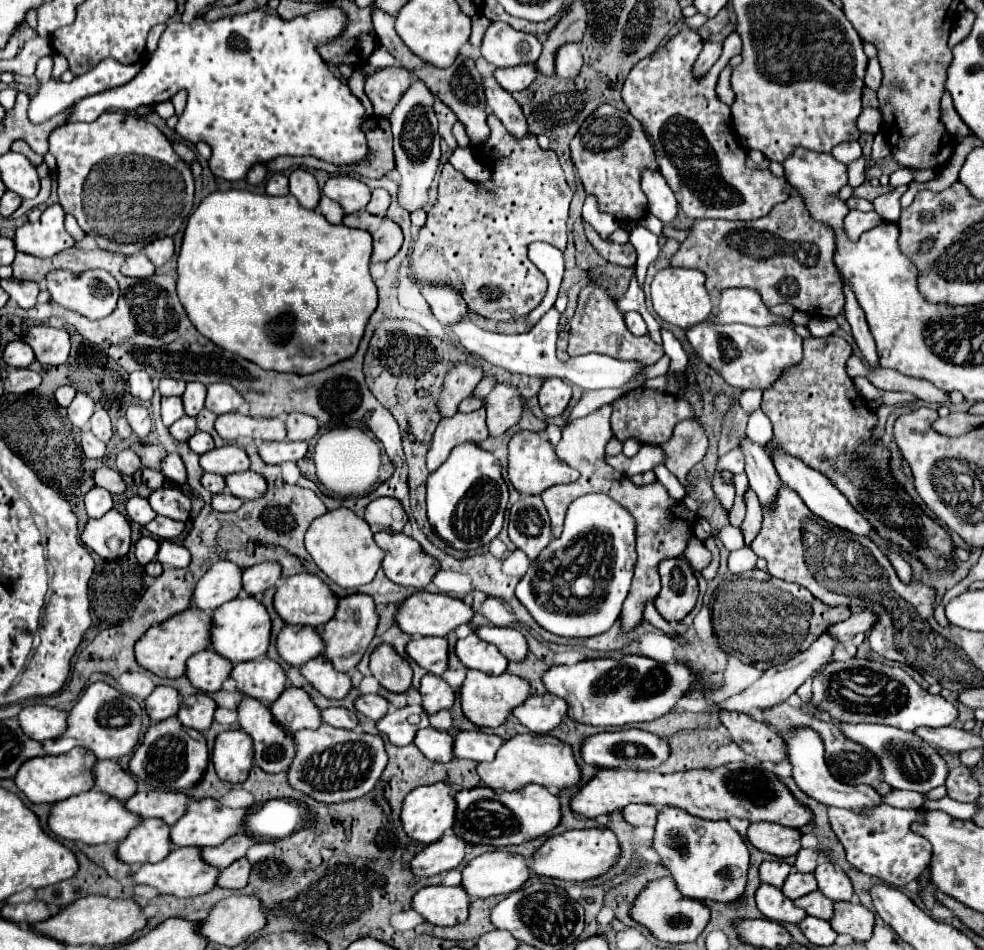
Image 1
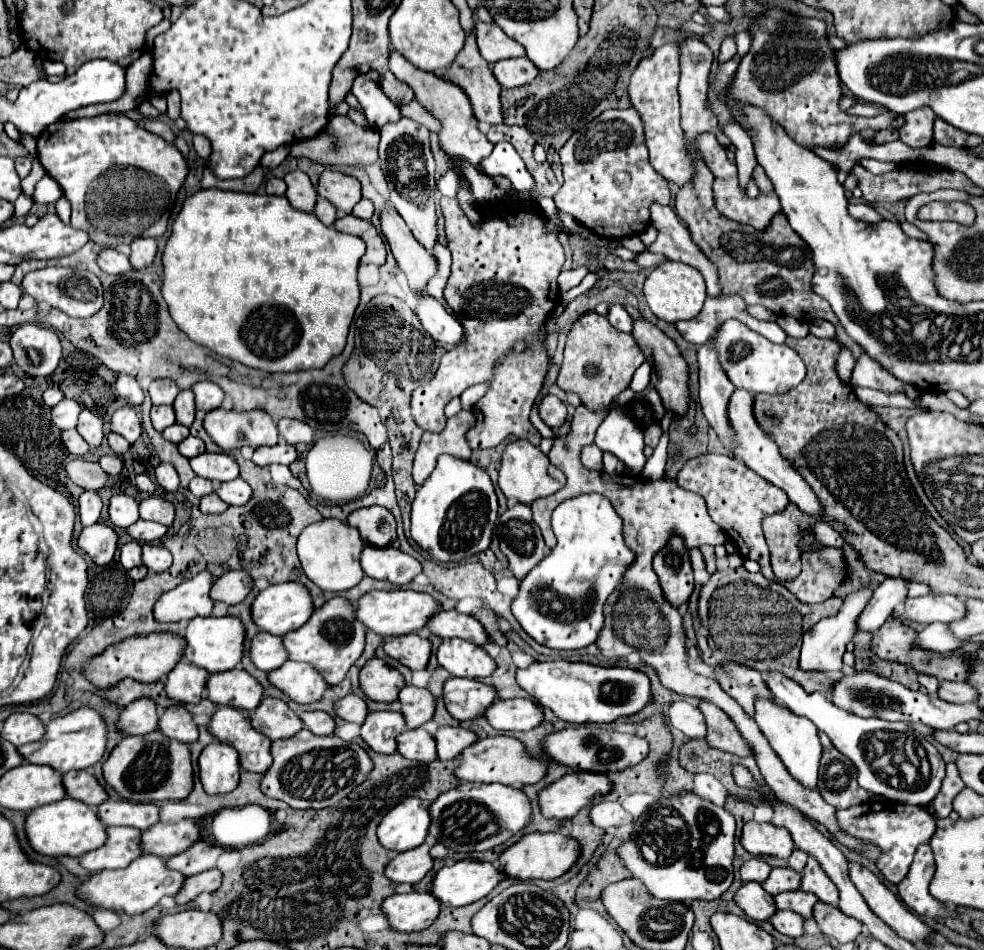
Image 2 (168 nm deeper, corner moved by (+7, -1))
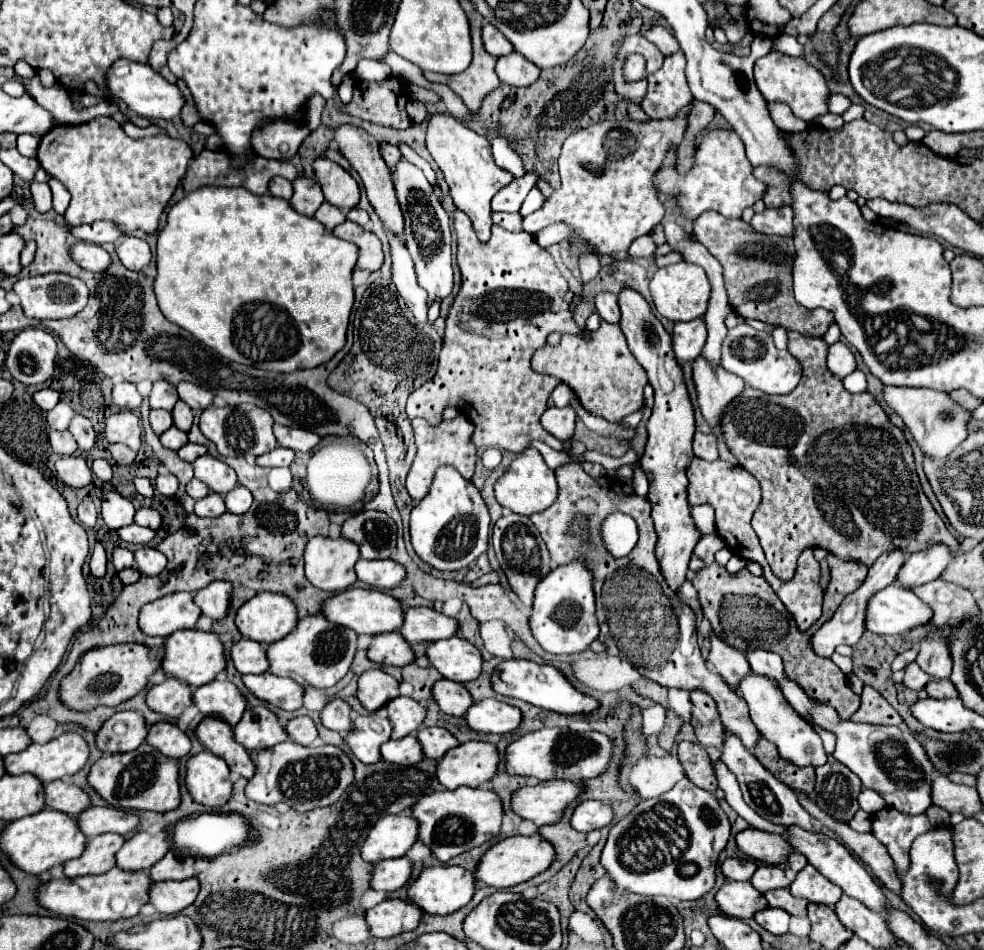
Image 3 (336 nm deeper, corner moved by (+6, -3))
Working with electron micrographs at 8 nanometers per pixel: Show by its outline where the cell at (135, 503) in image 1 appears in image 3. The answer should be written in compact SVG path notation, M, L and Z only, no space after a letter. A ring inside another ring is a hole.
M106 492L102 498L102 510L100 510L104 522L112 530L120 530L122 526L130 526L134 522L136 508L130 500L120 496L118 492Z

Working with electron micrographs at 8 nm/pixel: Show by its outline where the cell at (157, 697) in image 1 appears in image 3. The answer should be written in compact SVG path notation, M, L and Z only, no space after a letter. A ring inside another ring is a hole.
M134 710L116 712L96 732L96 744L102 752L130 752L136 750L148 734L148 726L142 714Z

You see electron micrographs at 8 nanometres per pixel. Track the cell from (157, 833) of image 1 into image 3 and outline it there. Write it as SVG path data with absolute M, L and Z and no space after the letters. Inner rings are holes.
M100 834L88 840L86 850L80 858L64 864L64 874L68 878L86 876L86 874L104 874L116 866L116 852L126 842L118 834Z

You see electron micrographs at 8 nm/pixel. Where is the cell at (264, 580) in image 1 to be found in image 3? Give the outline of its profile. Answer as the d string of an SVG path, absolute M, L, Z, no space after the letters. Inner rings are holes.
M216 580L216 582L208 584L206 588L198 590L194 594L194 602L200 606L200 610L202 610L204 616L220 620L220 618L224 618L228 614L232 594L234 594L232 582Z

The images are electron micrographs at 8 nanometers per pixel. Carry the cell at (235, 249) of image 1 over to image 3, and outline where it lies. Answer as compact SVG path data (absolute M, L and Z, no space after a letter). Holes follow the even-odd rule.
M204 186L192 194L186 194L178 204L174 204L168 212L168 222L158 234L158 250L156 250L156 264L158 264L158 274L154 282L156 298L160 304L162 314L166 320L178 324L180 328L188 330L194 338L198 338L202 344L210 346L212 350L220 352L224 358L246 364L252 368L260 370L272 370L272 372L292 372L300 368L316 368L324 362L328 362L336 352L340 352L346 344L346 328L348 328L348 318L350 310L354 304L354 288L352 288L352 270L356 266L358 258L356 246L352 242L344 242L330 234L320 222L314 218L296 214L292 210L290 202L284 198L276 198L270 194L256 196L248 190L242 188L218 188L218 186Z

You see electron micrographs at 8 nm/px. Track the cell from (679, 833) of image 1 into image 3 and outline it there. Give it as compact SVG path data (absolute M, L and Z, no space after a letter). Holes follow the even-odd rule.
M688 778L680 780L670 792L640 802L626 818L616 822L608 834L608 842L602 850L602 866L612 876L616 888L632 890L644 896L662 894L674 902L682 900L698 900L706 896L716 884L716 868L718 856L726 848L730 838L730 822L722 806L710 792L694 786Z

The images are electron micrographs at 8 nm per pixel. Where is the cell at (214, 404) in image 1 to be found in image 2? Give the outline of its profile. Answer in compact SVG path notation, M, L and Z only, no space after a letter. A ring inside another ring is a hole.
M197 382L191 386L191 392L195 394L195 408L209 412L221 406L223 390L215 382Z

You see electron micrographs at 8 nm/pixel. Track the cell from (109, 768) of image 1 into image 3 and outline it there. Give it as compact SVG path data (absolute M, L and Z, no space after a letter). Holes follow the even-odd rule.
M68 780L48 782L44 786L44 792L46 792L46 806L54 810L62 810L66 814L78 816L90 806L90 796Z

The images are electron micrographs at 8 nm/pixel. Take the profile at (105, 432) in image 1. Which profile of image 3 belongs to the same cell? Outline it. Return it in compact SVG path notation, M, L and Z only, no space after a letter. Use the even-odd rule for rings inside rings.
M80 414L74 416L68 430L74 434L74 438L80 446L80 452L90 452L94 448L96 440L98 440L98 434L96 434L96 430L94 430L94 426L88 418L84 418Z

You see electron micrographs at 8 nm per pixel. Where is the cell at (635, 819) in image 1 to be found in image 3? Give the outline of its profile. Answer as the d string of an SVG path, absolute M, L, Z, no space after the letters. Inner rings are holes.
M594 800L580 802L572 814L572 826L578 832L598 830L612 822L614 822L614 810L610 804L604 802L594 802Z

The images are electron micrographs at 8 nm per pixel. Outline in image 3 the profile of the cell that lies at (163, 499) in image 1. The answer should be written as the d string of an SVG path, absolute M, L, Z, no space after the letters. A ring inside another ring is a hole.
M140 508L136 512L134 522L140 524L140 526L148 526L152 530L158 530L160 524L162 524L162 514L158 510L154 510L154 508Z

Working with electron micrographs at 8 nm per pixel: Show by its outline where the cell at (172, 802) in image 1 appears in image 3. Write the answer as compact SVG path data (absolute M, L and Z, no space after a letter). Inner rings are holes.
M92 806L78 816L78 822L80 830L88 834L88 838L104 832L116 832L128 836L138 828L140 818L134 812L120 810L114 806Z

